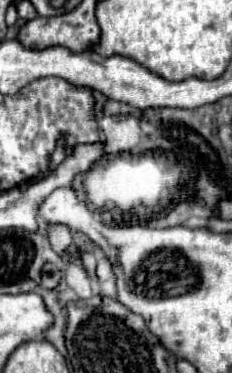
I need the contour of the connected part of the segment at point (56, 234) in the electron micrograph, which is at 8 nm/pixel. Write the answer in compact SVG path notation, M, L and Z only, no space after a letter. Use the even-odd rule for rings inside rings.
M49 225L49 241L59 255L65 255L67 249L73 245L73 235L67 225Z

